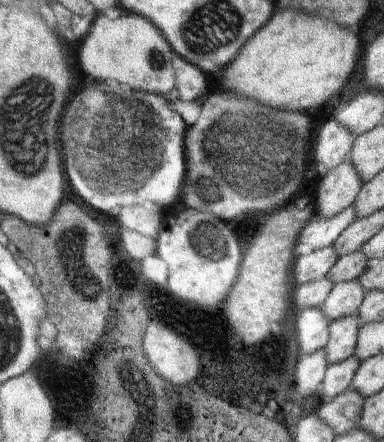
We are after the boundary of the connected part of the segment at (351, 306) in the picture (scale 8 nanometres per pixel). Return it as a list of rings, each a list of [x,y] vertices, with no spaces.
[[[358,280],[334,284],[329,296],[321,305],[321,312],[329,318],[329,322],[357,314],[365,296],[365,289]]]

